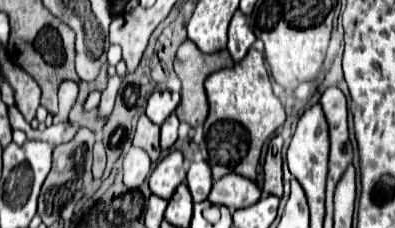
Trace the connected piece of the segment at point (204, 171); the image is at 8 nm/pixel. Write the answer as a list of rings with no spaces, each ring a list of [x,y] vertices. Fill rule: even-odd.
[[[195,161],[191,163],[189,171],[187,171],[187,185],[189,191],[193,195],[193,201],[205,201],[209,191],[211,191],[211,167],[205,161]]]

